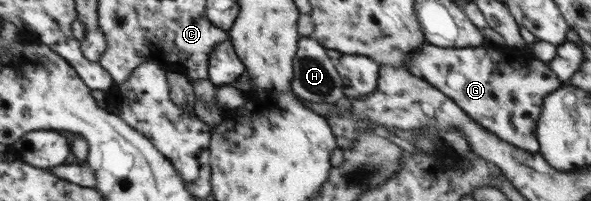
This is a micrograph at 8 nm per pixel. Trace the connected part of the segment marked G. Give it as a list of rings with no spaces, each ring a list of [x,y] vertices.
[[[425,43],[425,46],[421,47],[421,50],[417,51],[416,54],[410,54],[410,70],[438,88],[444,95],[452,98],[474,122],[481,124],[486,130],[497,135],[499,139],[505,140],[524,151],[538,154],[539,142],[536,138],[536,123],[542,111],[542,102],[547,95],[560,88],[563,83],[557,79],[556,73],[552,71],[548,62],[536,59],[528,47],[519,49],[518,55],[520,56],[518,69],[512,67],[512,71],[508,71],[506,63],[504,63],[504,71],[498,73],[496,71],[496,59],[488,57],[488,49],[485,46],[442,48]]]

